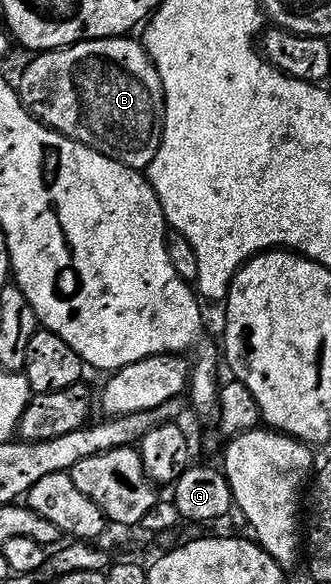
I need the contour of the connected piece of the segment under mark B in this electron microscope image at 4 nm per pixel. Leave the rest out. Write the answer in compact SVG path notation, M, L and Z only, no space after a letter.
M124 36L121 38L88 38L82 42L76 42L73 46L64 46L62 50L53 50L50 52L39 52L34 55L35 58L23 70L23 75L17 81L19 98L23 101L23 106L31 113L36 120L44 122L58 134L64 134L66 138L72 138L75 142L85 144L129 168L143 172L150 166L155 150L151 149L156 145L157 139L161 133L161 99L163 96L163 85L159 79L157 68L152 64L150 56L142 43L134 37Z

